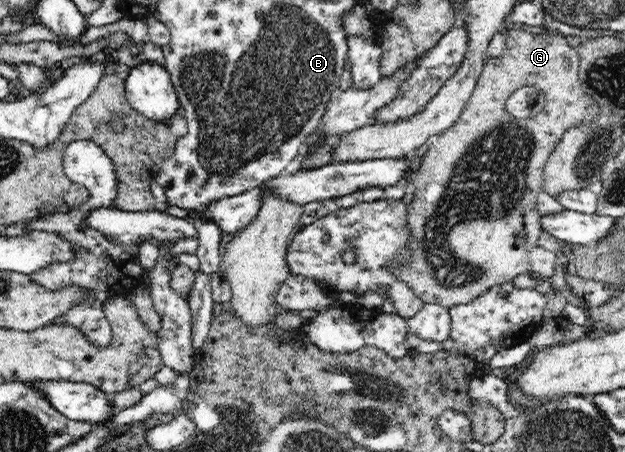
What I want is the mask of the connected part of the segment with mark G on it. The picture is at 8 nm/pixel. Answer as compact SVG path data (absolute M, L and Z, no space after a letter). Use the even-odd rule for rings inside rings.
M508 27L505 31L506 43L505 53L499 58L485 59L482 70L477 78L475 89L471 92L459 119L449 129L439 135L435 135L430 140L430 146L422 157L415 157L415 171L410 178L415 184L415 194L412 204L407 207L407 229L411 232L411 239L407 241L407 248L411 252L411 261L393 261L391 265L383 265L389 268L391 275L395 279L401 280L401 284L407 284L411 291L415 293L424 303L439 304L449 309L450 307L466 304L473 301L478 295L486 292L489 288L502 283L509 283L514 277L530 271L529 255L531 249L537 246L537 239L541 235L541 225L539 211L537 211L537 193L543 189L544 167L550 159L551 152L558 147L559 140L562 139L566 129L573 128L579 124L593 124L594 119L602 112L600 105L582 90L582 85L578 76L580 55L577 49L570 47L565 40L565 36L558 33L551 33L546 30L529 30L524 27ZM535 86L544 93L546 106L533 117L517 118L506 112L506 101L512 93L522 87Z

